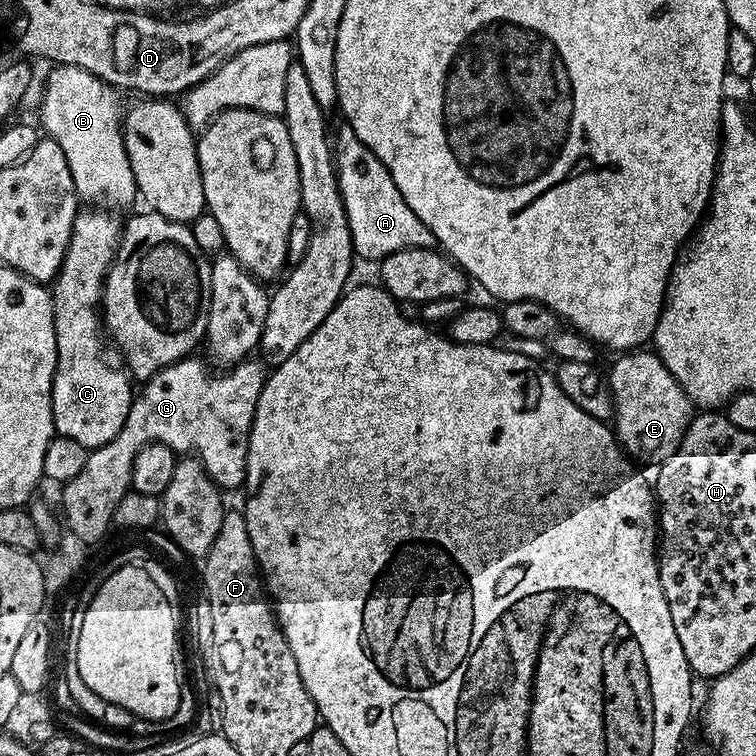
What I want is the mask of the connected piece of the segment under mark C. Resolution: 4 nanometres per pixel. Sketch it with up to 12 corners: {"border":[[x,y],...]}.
{"border":[[76,213],[50,291],[56,431],[91,450],[134,384],[108,361],[104,279],[122,224]]}

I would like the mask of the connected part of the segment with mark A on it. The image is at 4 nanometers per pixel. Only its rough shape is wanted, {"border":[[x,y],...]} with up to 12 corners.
{"border":[[347,122],[334,163],[353,250],[436,244]]}

